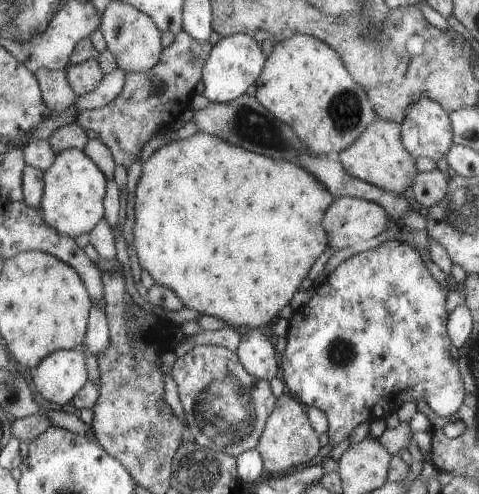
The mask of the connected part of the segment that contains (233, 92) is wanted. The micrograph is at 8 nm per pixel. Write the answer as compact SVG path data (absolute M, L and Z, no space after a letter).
M234 33L221 37L213 44L211 53L204 63L200 79L203 84L203 96L208 101L226 104L229 100L244 94L247 88L255 83L266 59L266 55L260 50L259 43L249 38L247 34Z

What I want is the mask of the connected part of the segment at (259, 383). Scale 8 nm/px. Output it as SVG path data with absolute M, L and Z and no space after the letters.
M195 345L176 358L168 372L176 384L184 421L196 444L235 458L257 445L265 418L272 414L276 401L271 384L248 374L235 351L218 345Z

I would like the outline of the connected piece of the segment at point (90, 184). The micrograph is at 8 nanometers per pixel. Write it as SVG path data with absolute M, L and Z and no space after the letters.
M69 148L55 154L51 165L42 172L42 182L40 210L44 222L58 234L74 240L79 234L89 233L104 216L103 201L107 193L107 181L82 150Z

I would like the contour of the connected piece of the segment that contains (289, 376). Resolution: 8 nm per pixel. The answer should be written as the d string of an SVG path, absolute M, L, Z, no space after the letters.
M381 242L375 248L359 252L341 262L321 286L317 286L307 304L294 310L288 321L285 350L279 372L286 392L307 409L319 408L328 421L328 443L337 446L365 420L384 419L409 402L427 402L439 417L452 417L463 405L463 376L449 356L449 338L445 334L445 292L427 272L423 260L407 243Z

